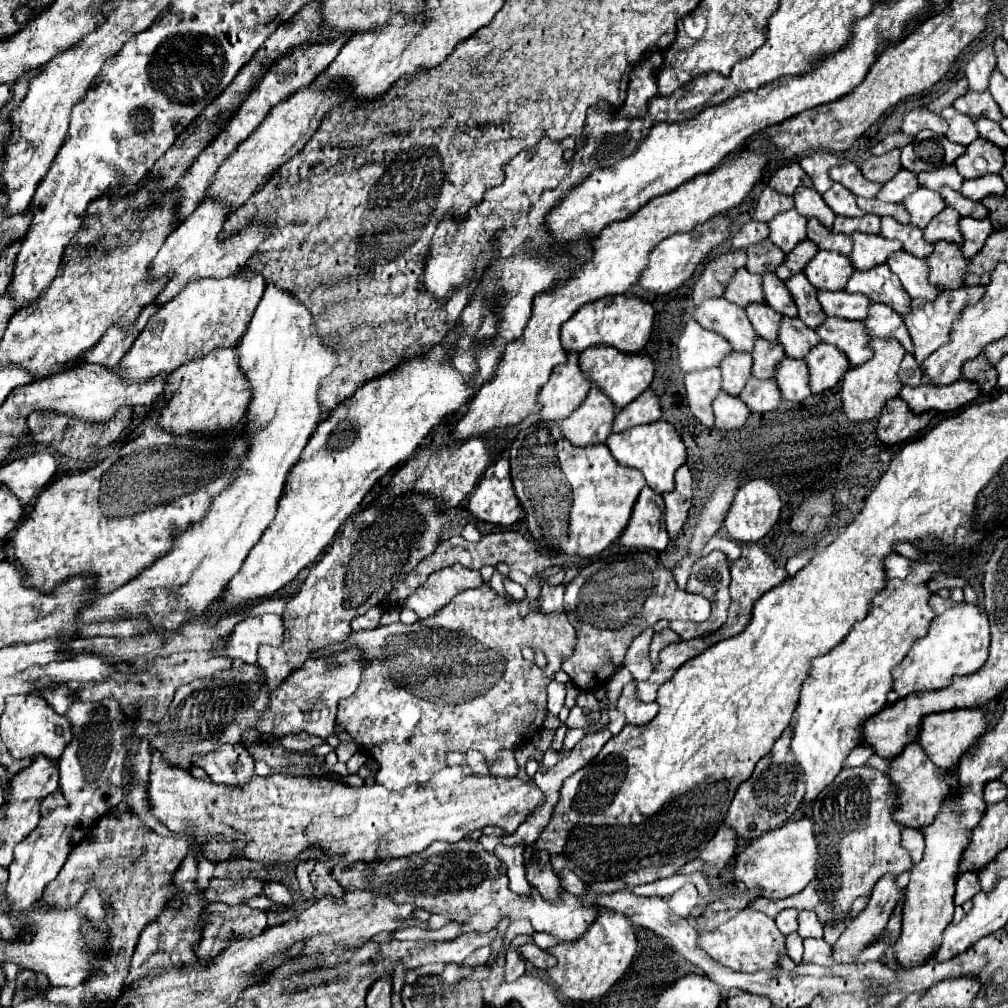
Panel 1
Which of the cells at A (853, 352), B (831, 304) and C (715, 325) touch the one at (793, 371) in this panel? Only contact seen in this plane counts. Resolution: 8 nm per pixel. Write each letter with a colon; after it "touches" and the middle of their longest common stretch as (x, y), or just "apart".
A: apart
B: apart
C: apart

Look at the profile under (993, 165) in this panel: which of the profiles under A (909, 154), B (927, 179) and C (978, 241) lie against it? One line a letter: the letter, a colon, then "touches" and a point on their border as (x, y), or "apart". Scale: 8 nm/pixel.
A: touches (960, 154)
B: touches (959, 172)
C: apart

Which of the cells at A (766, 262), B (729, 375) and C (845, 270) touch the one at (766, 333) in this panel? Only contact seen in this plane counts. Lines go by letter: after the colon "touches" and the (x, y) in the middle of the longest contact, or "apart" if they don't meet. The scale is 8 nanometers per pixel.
A: apart
B: apart
C: apart

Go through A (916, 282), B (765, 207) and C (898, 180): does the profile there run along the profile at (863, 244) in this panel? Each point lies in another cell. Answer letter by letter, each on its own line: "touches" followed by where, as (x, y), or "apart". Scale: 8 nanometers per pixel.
A: touches (893, 254)
B: apart
C: apart

